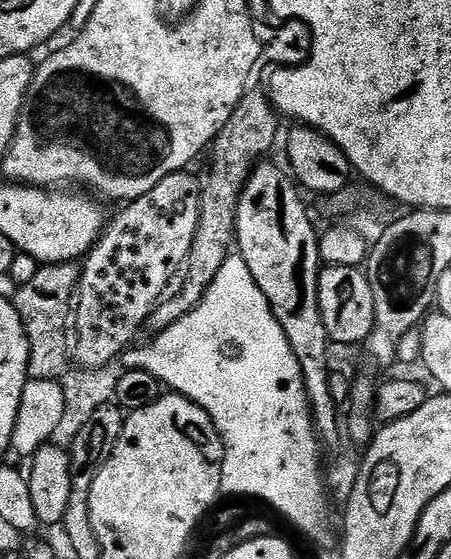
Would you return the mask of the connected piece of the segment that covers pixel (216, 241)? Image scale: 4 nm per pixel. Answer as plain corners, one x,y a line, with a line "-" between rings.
247,90
246,96
232,109
232,117
220,129
212,144
214,160
210,163
210,176
202,183
202,201
200,203
200,225
196,229
196,241
192,241
188,266
185,268
186,280
182,288
162,302
154,309
154,314
148,320
151,332
157,333
168,329
180,317
184,317
192,308
201,303
208,285
220,273
220,265
232,254
232,248
236,243
234,230
236,229
236,217
238,216
238,202
242,191
246,187
246,181
250,178
259,161
265,160
266,155
274,147
278,139
279,112
270,101
270,96
265,90

